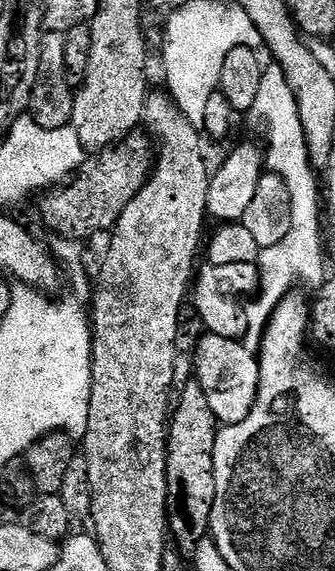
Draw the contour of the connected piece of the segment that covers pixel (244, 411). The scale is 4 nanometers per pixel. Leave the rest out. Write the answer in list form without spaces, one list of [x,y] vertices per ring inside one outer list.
[[[203,333],[194,353],[194,378],[204,388],[208,404],[222,426],[240,424],[252,412],[258,395],[260,372],[255,351],[245,341]]]

